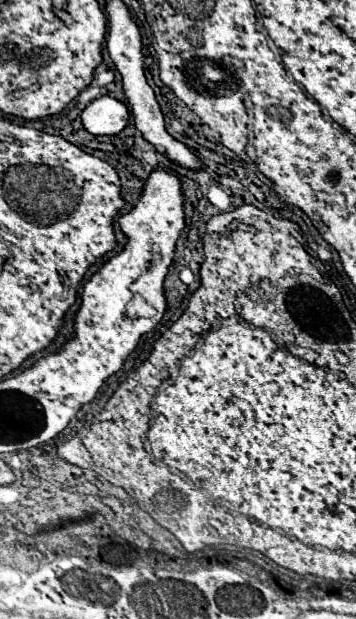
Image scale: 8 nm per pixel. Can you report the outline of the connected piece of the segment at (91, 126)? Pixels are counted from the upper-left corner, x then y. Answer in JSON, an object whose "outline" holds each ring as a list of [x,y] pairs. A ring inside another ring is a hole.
{"outline":[[[101,96],[87,104],[87,108],[81,112],[83,128],[93,136],[113,136],[119,134],[129,120],[129,110],[123,102]]]}

